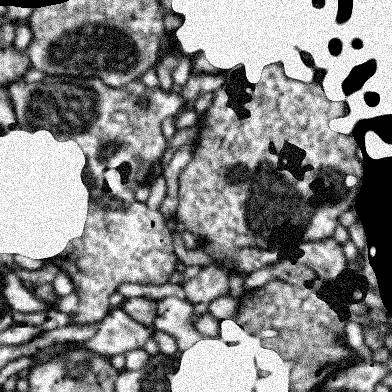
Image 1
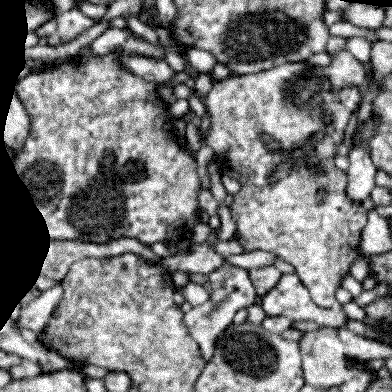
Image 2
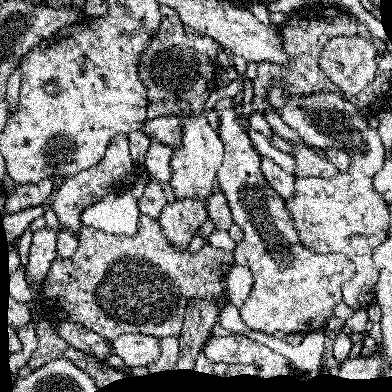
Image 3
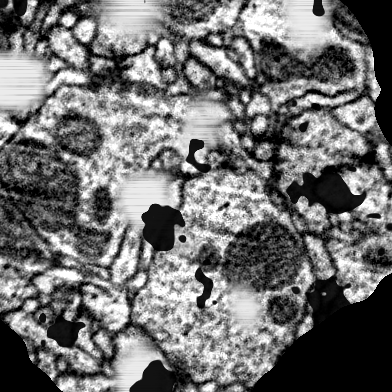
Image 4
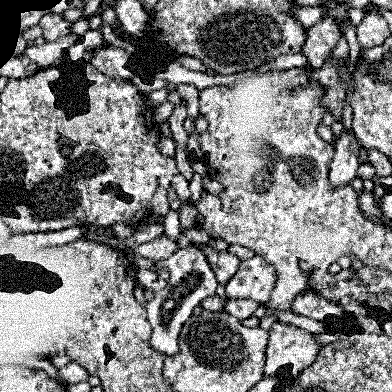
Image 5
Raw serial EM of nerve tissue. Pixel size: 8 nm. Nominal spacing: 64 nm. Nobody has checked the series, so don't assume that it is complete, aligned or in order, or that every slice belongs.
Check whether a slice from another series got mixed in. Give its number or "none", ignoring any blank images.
3

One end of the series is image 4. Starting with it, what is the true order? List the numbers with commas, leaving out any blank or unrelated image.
4, 1, 2, 5

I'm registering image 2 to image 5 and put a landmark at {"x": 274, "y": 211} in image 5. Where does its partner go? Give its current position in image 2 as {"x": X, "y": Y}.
{"x": 287, "y": 211}

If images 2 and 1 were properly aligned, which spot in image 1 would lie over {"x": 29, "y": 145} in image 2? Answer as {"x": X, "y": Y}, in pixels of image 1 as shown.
{"x": 339, "y": 145}

